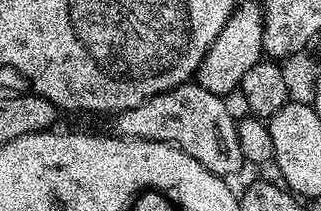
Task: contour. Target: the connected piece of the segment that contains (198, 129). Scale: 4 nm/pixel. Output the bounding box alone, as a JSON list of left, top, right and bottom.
[114,81,245,177]

